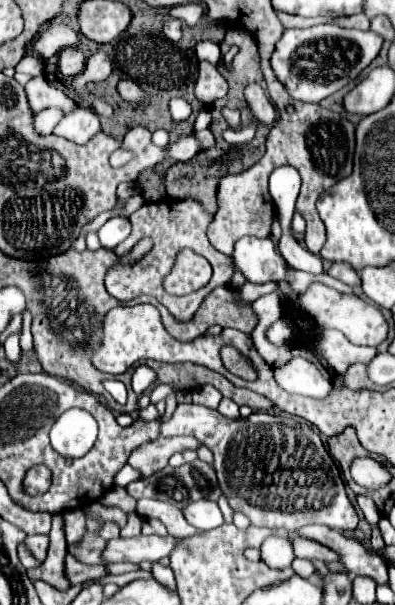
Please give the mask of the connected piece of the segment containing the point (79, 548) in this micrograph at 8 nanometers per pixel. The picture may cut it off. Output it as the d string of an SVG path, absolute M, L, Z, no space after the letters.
M87 519L87 533L83 537L81 543L77 545L69 545L69 553L73 553L81 563L87 565L107 565L105 559L101 559L101 553L105 551L105 541L101 537L97 537L95 533L101 529L101 523Z

